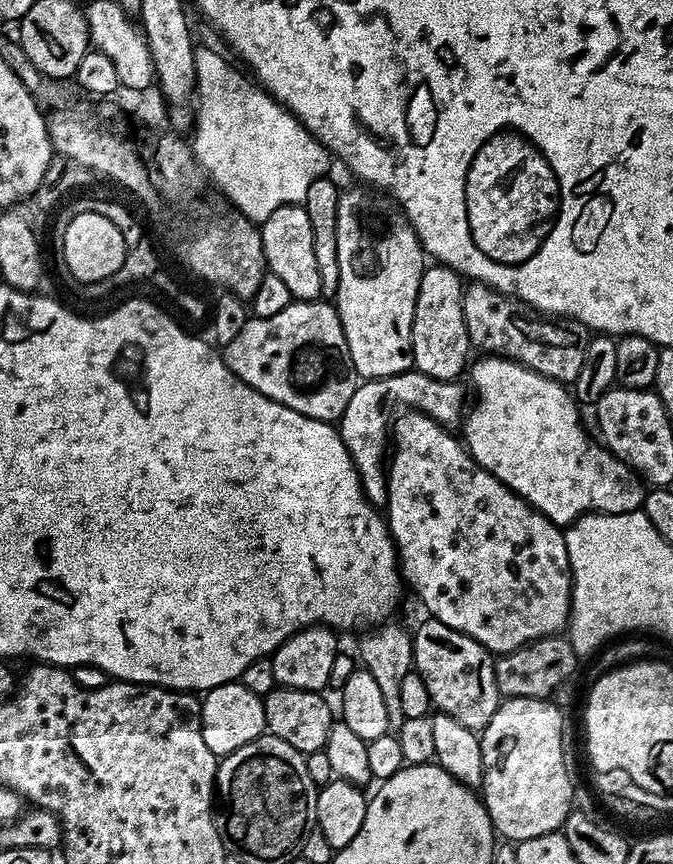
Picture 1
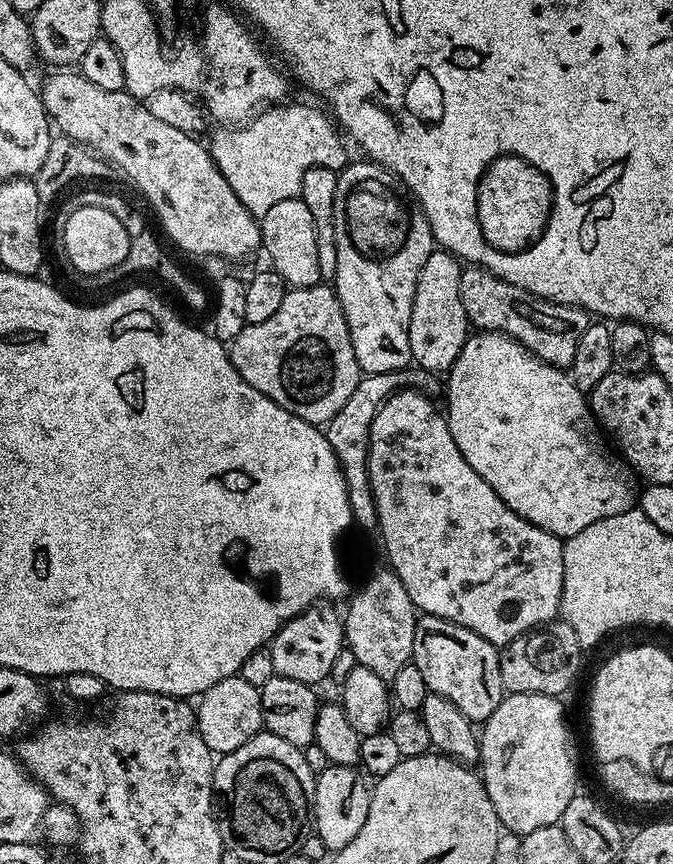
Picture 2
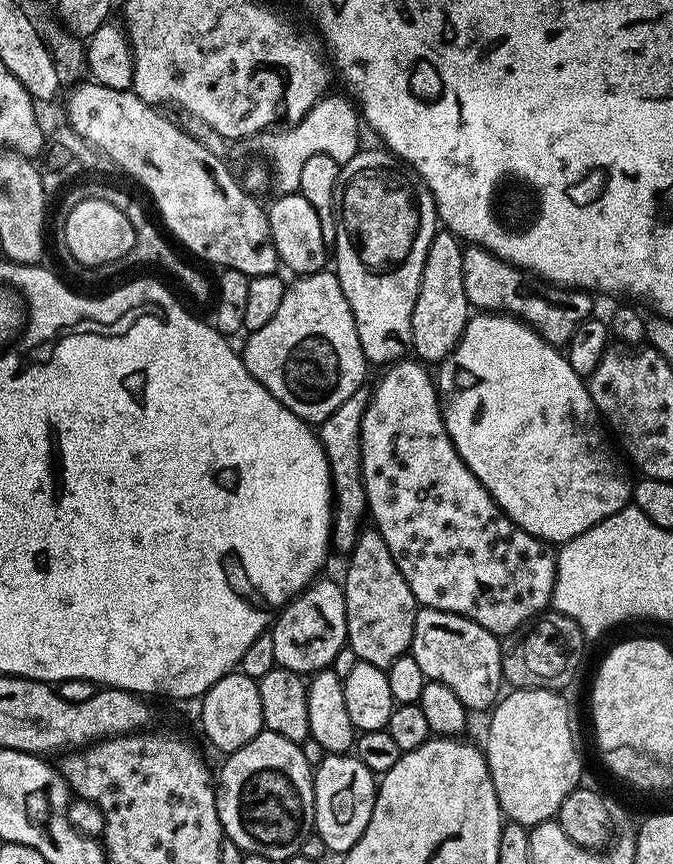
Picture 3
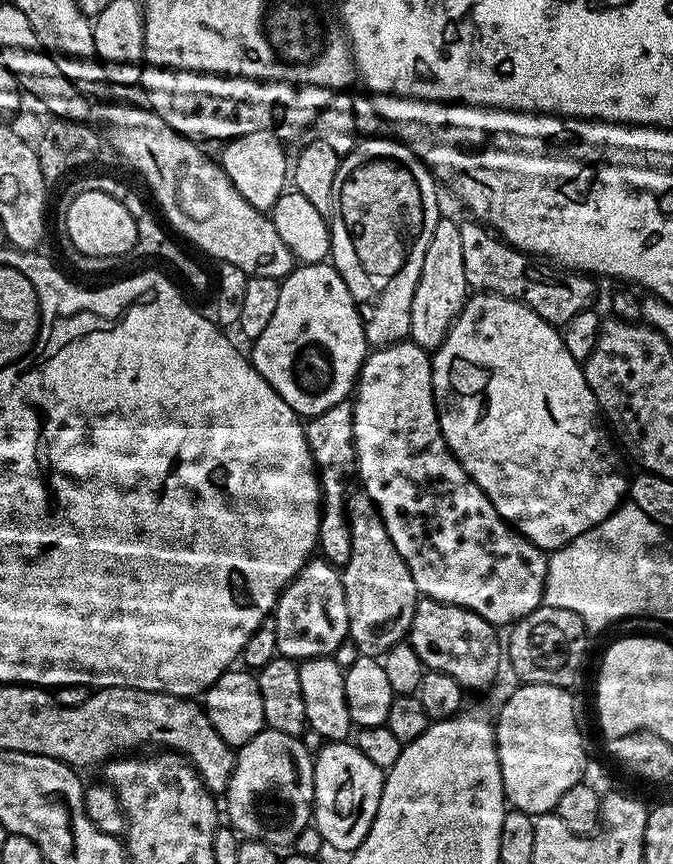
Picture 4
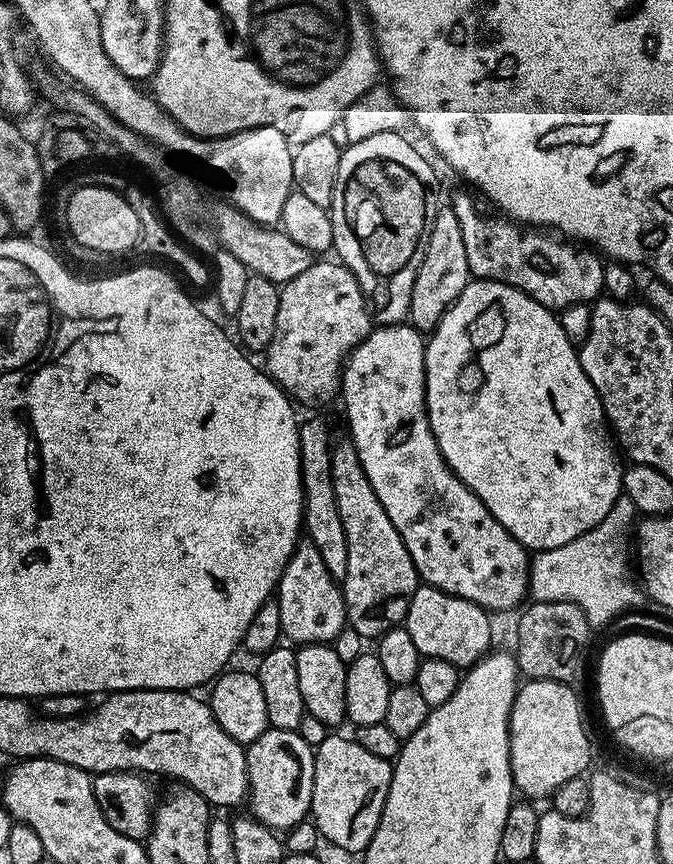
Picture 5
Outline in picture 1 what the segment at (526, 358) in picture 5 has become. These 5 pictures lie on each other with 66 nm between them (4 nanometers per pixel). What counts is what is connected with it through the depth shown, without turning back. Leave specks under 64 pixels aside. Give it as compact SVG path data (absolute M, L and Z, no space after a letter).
M491 354L481 355L479 359L476 365L471 365L476 401L473 404L471 401L462 420L462 443L478 466L521 496L531 508L550 518L550 522L561 526L576 523L579 516L593 509L601 514L626 514L643 509L644 481L603 443L592 444L587 430L580 425L581 409L565 385L530 370L516 360Z

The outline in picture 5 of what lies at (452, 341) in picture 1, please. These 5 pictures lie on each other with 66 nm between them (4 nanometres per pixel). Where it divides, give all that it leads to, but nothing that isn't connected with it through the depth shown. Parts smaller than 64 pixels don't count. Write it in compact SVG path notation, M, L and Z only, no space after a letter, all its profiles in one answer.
M451 206L437 207L436 217L430 230L430 238L426 242L426 254L418 266L418 274L414 278L414 286L410 294L410 323L422 334L431 333L438 326L442 314L462 294L462 290L470 279L466 262L466 245L462 243L462 229L458 226L458 218Z

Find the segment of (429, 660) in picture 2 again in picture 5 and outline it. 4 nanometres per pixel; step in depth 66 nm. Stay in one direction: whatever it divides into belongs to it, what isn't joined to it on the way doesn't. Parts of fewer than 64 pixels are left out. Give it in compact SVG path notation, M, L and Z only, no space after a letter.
M421 583L410 598L402 626L410 634L414 646L418 646L421 657L450 662L455 668L467 670L488 655L493 647L491 619L488 609Z

